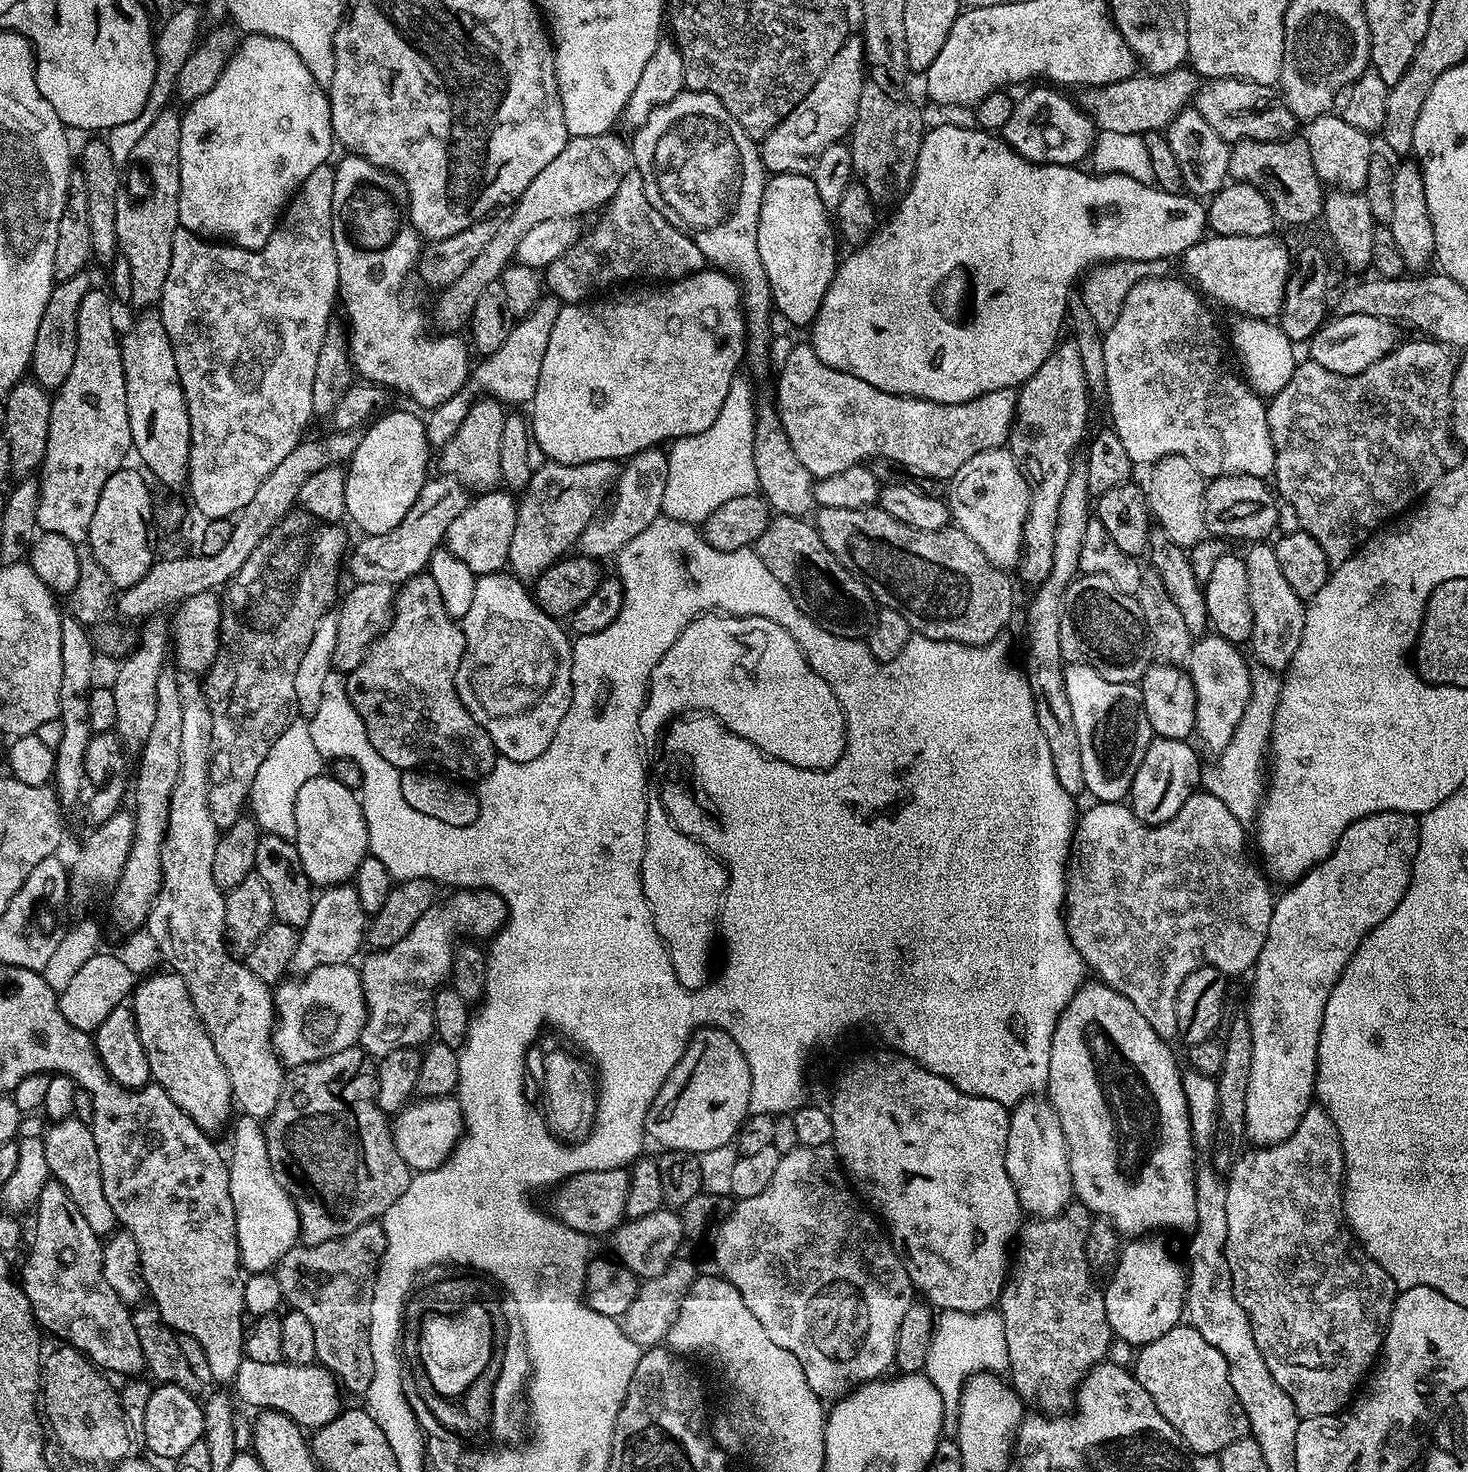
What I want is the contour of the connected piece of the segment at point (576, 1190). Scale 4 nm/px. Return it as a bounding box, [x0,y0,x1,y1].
[550,1167,630,1238]

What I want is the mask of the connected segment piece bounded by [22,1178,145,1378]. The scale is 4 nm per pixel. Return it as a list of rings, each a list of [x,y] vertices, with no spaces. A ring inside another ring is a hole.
[[[50,1178],[36,1199],[36,1237],[32,1253],[24,1264],[22,1287],[32,1303],[36,1323],[45,1333],[53,1332],[57,1341],[83,1352],[105,1373],[117,1372],[120,1378],[132,1378],[145,1371],[138,1330],[134,1330],[132,1312],[110,1290],[102,1274],[104,1249],[101,1237],[90,1228],[66,1186]]]

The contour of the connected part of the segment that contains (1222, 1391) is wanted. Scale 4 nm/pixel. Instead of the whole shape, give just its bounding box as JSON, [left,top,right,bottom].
[1134,1322,1249,1456]

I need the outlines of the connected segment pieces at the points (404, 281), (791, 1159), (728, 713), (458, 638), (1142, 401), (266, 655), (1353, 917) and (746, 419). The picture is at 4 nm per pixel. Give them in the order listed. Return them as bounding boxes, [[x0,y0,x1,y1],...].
[[333,154,470,410],[712,1144,914,1402],[640,614,848,770],[346,571,498,782],[1103,275,1274,478],[206,522,350,830],[1244,812,1420,1146],[662,378,759,525]]

